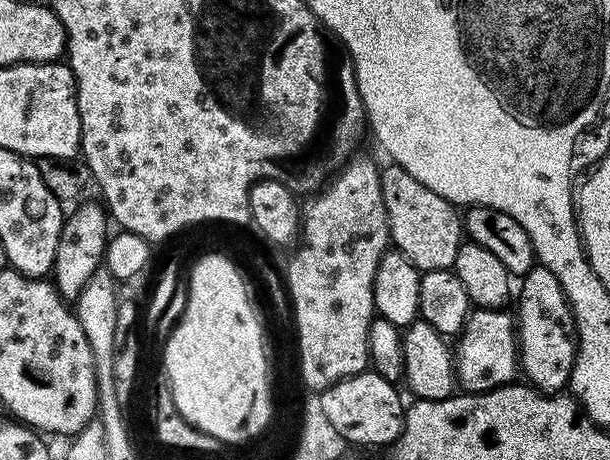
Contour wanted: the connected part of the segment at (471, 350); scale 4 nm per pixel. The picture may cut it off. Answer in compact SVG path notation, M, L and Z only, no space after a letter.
M473 307L468 313L468 321L464 329L454 340L454 359L456 362L456 383L465 393L489 392L501 388L504 384L513 383L518 376L518 324L503 307L482 308Z

